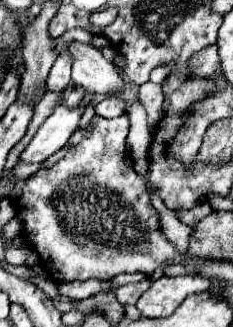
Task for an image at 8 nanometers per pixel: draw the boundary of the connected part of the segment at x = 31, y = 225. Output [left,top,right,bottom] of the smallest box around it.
[20,116,184,282]

